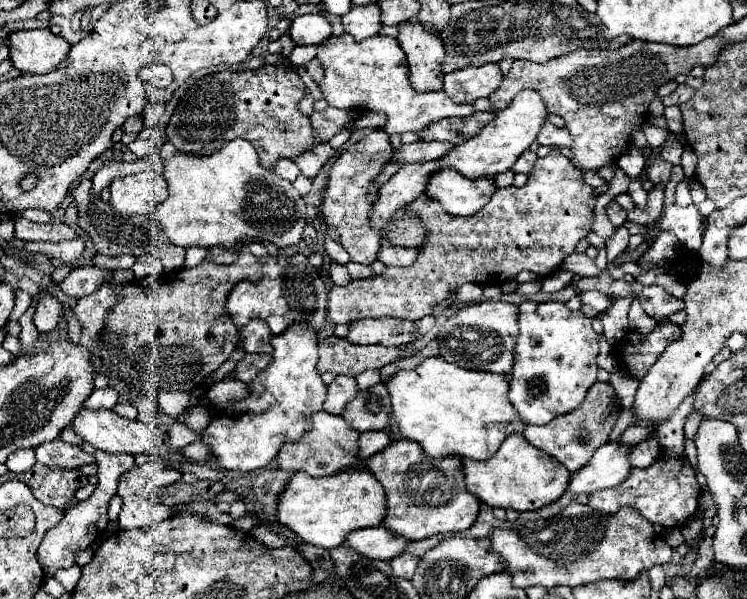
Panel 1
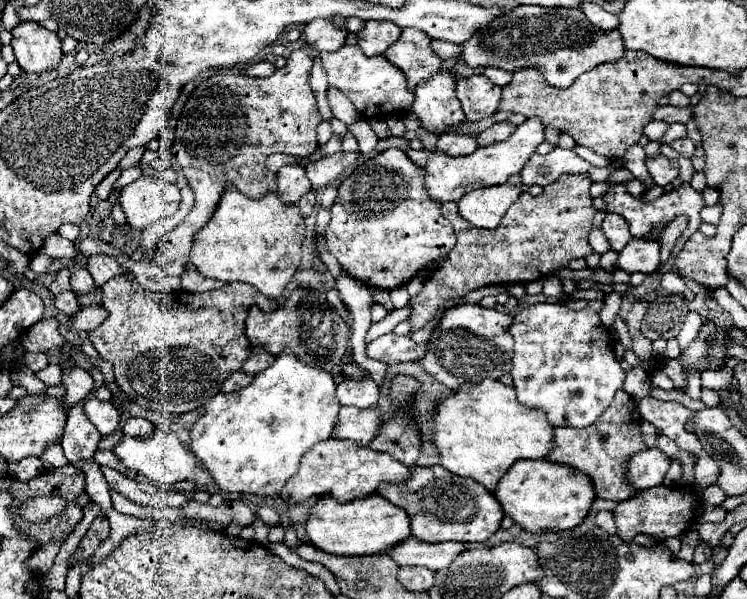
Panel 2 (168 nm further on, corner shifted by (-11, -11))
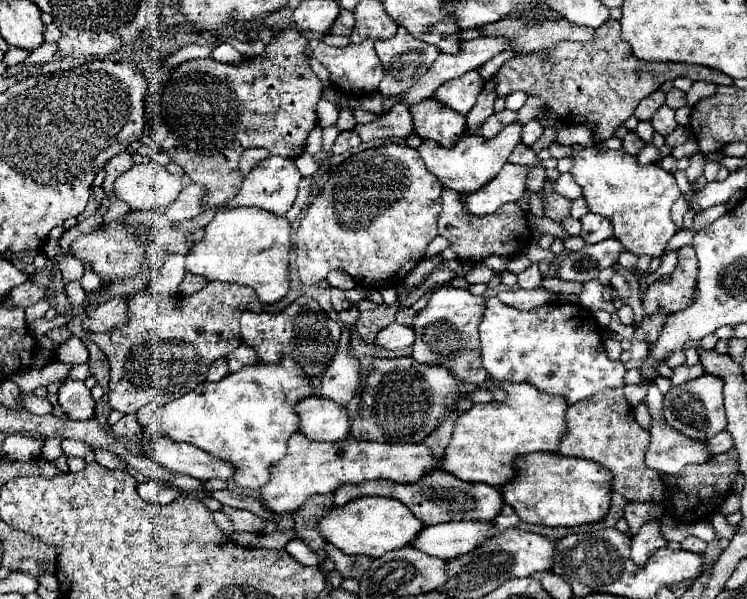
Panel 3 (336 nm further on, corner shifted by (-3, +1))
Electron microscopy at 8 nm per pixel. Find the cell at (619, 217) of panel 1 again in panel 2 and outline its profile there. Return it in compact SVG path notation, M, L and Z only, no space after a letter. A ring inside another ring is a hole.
M607 212L603 224L601 224L601 230L605 232L607 240L611 242L611 248L613 250L623 250L629 240L631 240L631 232L629 232L629 224L627 220L623 220L623 216L615 214L615 212Z

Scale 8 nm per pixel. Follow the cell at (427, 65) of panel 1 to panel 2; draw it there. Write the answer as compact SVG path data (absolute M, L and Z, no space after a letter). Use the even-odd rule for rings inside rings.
M443 68L437 70L431 78L417 84L413 112L419 116L427 132L443 134L449 126L465 120L455 94L455 84L455 74Z

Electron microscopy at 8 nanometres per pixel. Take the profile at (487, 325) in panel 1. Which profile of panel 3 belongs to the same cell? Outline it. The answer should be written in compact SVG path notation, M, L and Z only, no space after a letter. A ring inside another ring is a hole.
M439 286L431 292L425 310L421 310L413 320L413 330L417 334L413 344L413 358L421 364L443 364L449 366L459 382L479 384L487 380L479 360L479 320L483 318L485 298L473 296L469 290Z

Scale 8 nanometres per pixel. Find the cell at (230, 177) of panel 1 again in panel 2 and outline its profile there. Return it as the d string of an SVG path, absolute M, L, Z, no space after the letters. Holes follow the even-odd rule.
M229 184L209 222L195 232L189 256L203 276L225 282L247 282L277 300L301 264L305 234L307 226L301 208L297 204L283 204L279 192L267 192L263 198L253 200L235 188L235 184Z

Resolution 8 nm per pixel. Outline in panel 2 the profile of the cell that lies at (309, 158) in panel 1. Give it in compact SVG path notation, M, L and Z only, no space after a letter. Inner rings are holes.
M347 152L329 154L329 156L317 160L315 164L307 166L307 178L311 180L315 190L321 190L329 182L333 182L355 158L357 158L357 154L347 154Z

